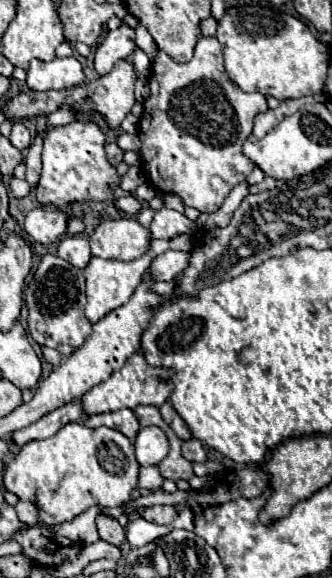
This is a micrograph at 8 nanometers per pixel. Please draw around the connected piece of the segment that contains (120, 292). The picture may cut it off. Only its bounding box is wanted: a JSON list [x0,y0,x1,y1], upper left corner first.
[85,234,193,324]

